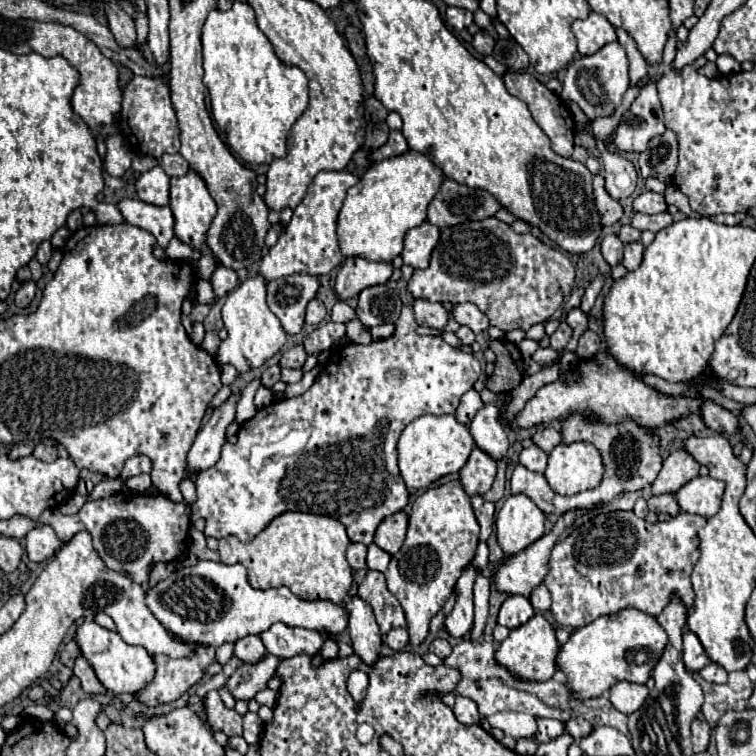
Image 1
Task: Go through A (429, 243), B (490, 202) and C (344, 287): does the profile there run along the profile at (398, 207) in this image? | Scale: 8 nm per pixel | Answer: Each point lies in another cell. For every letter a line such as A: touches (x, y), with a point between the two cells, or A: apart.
A: touches (407, 231)
B: touches (433, 198)
C: touches (368, 259)

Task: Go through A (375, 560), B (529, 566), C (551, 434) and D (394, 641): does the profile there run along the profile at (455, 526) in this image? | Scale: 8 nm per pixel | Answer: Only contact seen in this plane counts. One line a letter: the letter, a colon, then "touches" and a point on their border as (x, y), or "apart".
A: touches (387, 565)
B: apart
C: apart
D: touches (407, 636)

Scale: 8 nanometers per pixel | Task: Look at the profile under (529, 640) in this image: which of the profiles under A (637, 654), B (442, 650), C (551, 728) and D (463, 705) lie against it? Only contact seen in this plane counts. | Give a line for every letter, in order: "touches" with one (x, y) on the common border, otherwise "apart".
A: touches (557, 657)
B: apart
C: apart
D: apart

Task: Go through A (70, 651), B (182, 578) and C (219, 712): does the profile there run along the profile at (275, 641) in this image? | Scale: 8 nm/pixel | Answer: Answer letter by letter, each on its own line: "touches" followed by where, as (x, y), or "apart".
A: apart
B: touches (290, 626)
C: apart

